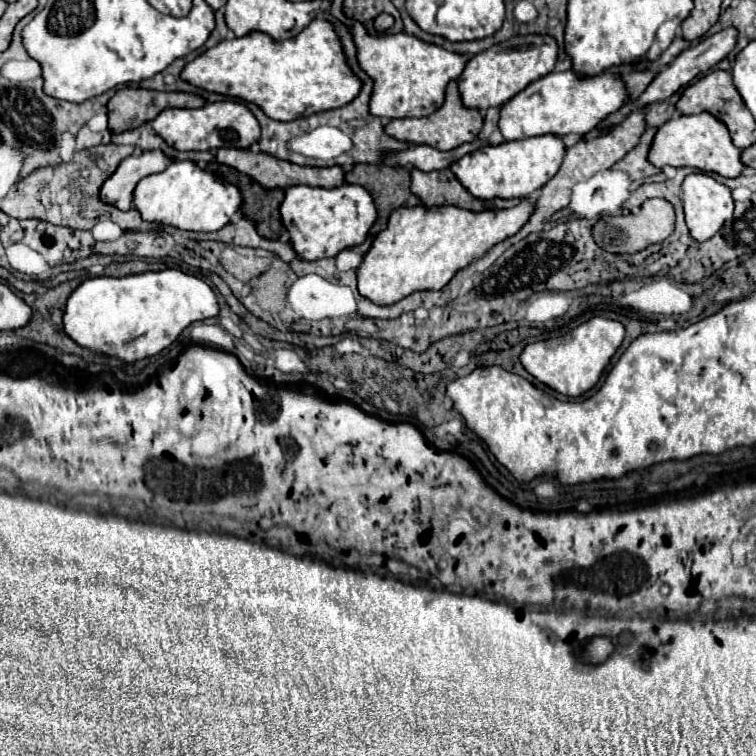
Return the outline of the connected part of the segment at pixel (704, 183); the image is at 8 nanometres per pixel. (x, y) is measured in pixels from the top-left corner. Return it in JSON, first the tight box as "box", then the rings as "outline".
{"box":[683,173,733,241],"outline":[[[691,173],[683,181],[683,207],[693,239],[707,241],[733,215],[731,189],[707,173]]]}

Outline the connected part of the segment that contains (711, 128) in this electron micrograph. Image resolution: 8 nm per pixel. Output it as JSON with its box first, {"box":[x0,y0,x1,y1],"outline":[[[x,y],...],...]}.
{"box":[649,113,747,177],"outline":[[[699,113],[699,115],[679,115],[667,121],[655,135],[653,147],[649,151],[649,161],[655,167],[695,167],[707,173],[719,173],[723,177],[739,177],[747,167],[741,165],[741,149],[733,145],[733,139],[729,137],[729,129],[725,129],[725,123],[717,121],[711,113]]]}

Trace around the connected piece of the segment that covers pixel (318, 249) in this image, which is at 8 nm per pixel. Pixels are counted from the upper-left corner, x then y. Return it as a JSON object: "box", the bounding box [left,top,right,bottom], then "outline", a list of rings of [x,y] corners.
{"box":[281,183,377,261],"outline":[[[343,183],[337,189],[295,185],[285,191],[281,219],[291,235],[291,243],[297,255],[311,261],[321,257],[335,257],[343,249],[361,245],[377,221],[377,211],[369,191],[361,185]]]}

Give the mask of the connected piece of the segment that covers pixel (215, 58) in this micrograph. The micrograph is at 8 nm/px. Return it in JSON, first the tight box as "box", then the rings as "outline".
{"box":[181,19,361,121],"outline":[[[313,19],[297,37],[283,41],[275,41],[261,31],[241,39],[225,39],[187,63],[181,77],[205,91],[255,103],[277,121],[295,121],[297,117],[339,109],[361,91],[361,79],[347,63],[335,25],[327,19]]]}

